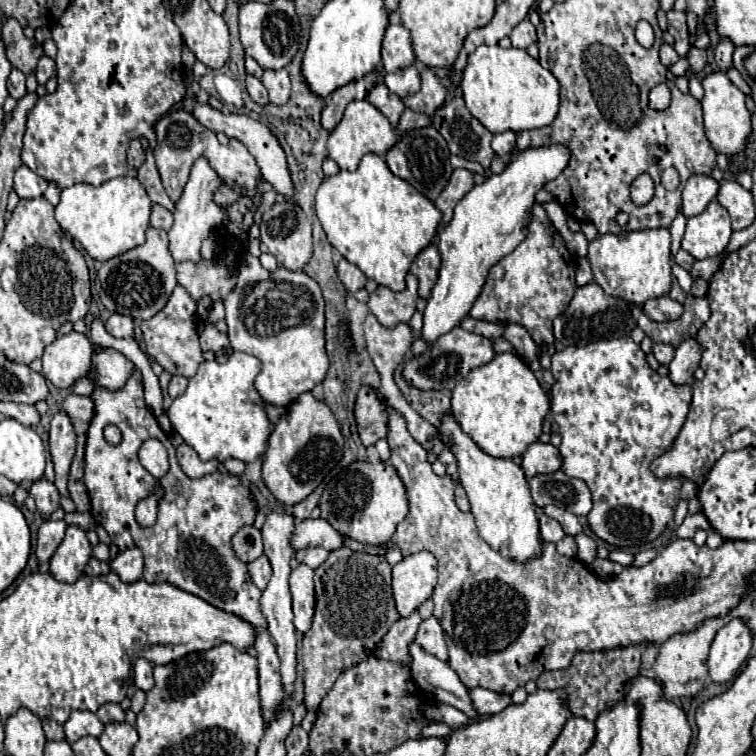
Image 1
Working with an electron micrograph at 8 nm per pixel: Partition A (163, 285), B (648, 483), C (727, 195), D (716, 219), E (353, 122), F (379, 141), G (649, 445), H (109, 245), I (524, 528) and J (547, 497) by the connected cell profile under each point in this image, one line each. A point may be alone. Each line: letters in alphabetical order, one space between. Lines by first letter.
A
B G
C
D
E F
H
I
J

